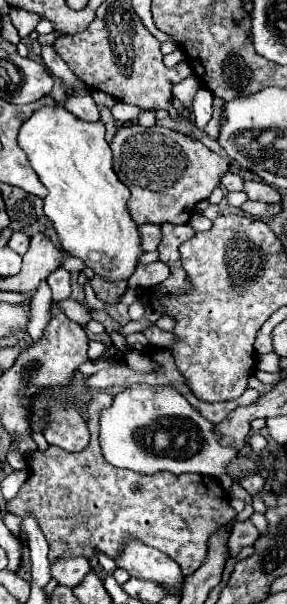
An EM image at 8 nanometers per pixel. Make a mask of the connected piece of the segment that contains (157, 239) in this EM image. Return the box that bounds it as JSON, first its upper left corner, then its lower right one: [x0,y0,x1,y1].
[139,225,161,251]

